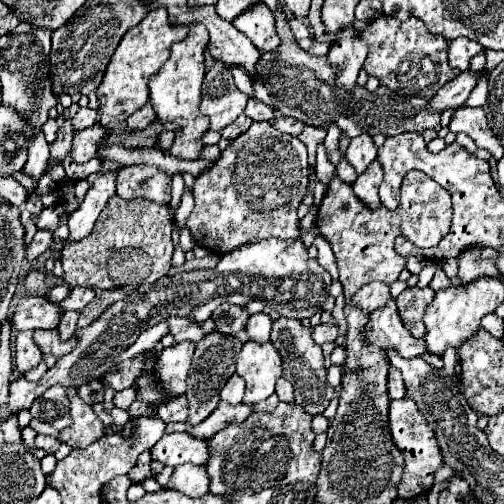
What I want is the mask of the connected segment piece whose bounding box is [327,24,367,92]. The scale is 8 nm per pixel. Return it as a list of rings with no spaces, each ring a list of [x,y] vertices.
[[[345,24],[335,36],[335,46],[327,58],[339,68],[337,84],[351,92],[351,88],[355,88],[357,74],[367,58],[367,42],[359,38],[359,30],[355,30],[353,24]]]

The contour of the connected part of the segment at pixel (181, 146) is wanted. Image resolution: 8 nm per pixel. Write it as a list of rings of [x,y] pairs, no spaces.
[[[193,24],[189,28],[189,36],[183,42],[175,42],[171,46],[171,56],[159,68],[159,72],[149,82],[149,102],[157,114],[157,120],[167,124],[173,122],[181,134],[175,134],[173,146],[169,154],[181,160],[199,160],[205,144],[201,136],[209,130],[209,118],[199,116],[201,104],[201,84],[205,76],[205,46],[207,46],[207,30],[201,28],[203,24]]]

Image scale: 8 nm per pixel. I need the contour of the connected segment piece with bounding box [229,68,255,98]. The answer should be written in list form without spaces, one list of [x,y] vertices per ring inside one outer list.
[[[229,68],[231,70],[231,74],[233,74],[233,78],[235,78],[235,84],[237,84],[237,88],[243,92],[243,94],[247,94],[249,98],[255,98],[255,90],[253,90],[253,84],[251,84],[251,80],[247,80],[245,76],[245,72],[243,72],[243,68]]]

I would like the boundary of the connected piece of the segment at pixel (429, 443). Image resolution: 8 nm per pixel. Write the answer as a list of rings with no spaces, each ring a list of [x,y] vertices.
[[[403,398],[403,400],[391,400],[391,416],[389,416],[389,424],[391,424],[391,434],[395,444],[399,446],[399,450],[403,452],[405,458],[405,470],[403,470],[403,480],[399,484],[399,498],[405,500],[413,500],[417,496],[423,496],[431,490],[431,486],[435,484],[435,470],[441,468],[443,462],[443,454],[441,448],[437,444],[437,438],[433,434],[433,430],[429,428],[427,420],[423,418],[423,414],[419,412],[417,404],[411,398]]]

